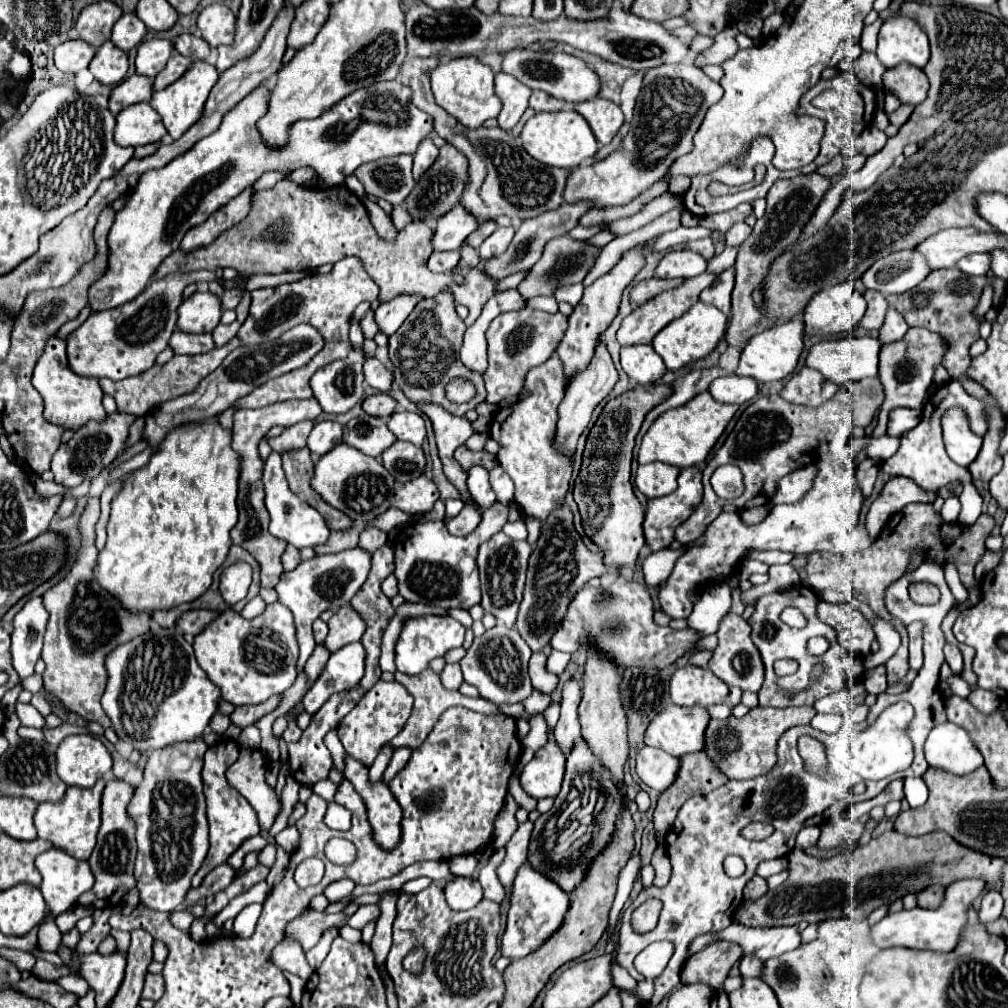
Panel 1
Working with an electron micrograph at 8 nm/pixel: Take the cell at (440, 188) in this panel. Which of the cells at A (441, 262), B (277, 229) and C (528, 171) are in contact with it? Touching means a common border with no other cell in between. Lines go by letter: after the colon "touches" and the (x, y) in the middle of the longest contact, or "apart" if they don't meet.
A: apart
B: touches (421, 221)
C: touches (468, 165)

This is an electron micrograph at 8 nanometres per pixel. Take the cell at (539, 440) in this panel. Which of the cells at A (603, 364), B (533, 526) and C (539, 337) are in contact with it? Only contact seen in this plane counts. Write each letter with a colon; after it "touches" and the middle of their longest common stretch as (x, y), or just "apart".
A: touches (557, 423)
B: touches (533, 517)
C: touches (532, 368)

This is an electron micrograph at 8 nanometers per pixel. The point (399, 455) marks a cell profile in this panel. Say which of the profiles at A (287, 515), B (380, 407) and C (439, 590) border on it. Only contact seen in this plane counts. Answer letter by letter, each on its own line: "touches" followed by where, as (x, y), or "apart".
A: apart
B: apart
C: apart

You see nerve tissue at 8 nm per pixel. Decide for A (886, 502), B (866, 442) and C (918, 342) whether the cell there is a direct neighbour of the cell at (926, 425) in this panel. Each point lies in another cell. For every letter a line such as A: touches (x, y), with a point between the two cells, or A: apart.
A: touches (915, 483)
B: touches (893, 453)
C: touches (925, 401)

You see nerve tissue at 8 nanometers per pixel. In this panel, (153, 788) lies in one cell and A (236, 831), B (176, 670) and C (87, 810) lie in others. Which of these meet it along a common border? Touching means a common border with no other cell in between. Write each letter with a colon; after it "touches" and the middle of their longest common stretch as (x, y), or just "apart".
A: touches (206, 816)
B: touches (173, 744)
C: apart

